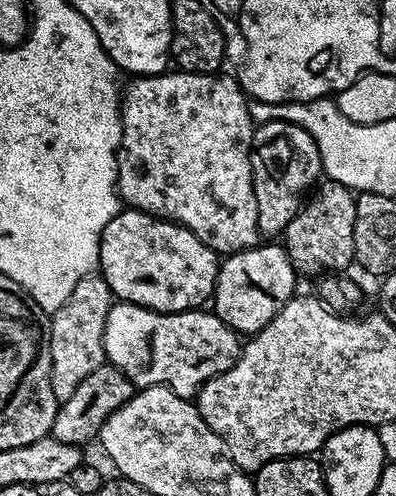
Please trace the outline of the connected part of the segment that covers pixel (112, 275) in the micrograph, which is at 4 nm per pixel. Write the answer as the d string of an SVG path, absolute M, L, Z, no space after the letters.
M120 210L119 213L109 222L109 226L105 226L105 230L101 234L101 242L99 243L99 267L104 280L111 287L112 297L118 298L120 301L128 304L136 304L142 308L152 308L155 312L190 312L199 310L204 307L203 304L212 299L215 294L215 283L217 282L217 274L219 273L220 257L212 248L205 246L205 242L201 242L188 228L183 228L180 224L176 224L174 220L164 220L158 216L150 216L147 212L137 212L134 210Z

